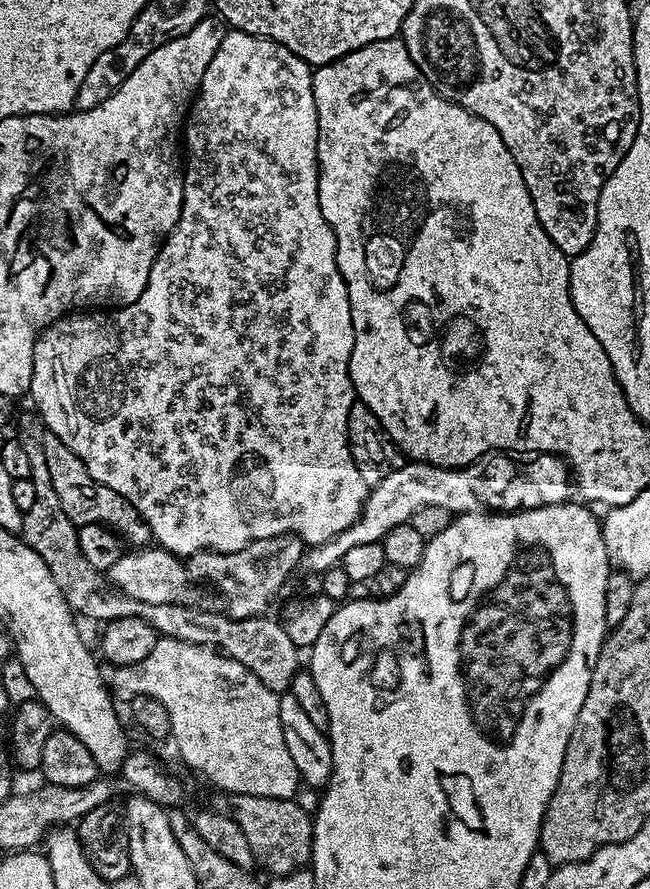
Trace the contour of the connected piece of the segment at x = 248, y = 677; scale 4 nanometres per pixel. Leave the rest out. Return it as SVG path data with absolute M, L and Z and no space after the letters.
M169 636L157 637L155 648L150 650L150 654L142 662L132 664L112 664L108 661L100 664L100 673L102 674L103 684L106 685L113 699L117 703L127 704L136 697L157 698L162 706L169 711L172 742L175 742L181 758L194 770L206 776L210 781L216 784L216 788L229 794L246 793L254 794L256 797L272 797L279 800L293 799L301 785L300 775L294 761L291 760L290 750L286 747L286 740L282 733L281 718L278 715L278 706L280 705L280 696L262 685L262 680L258 678L253 671L244 664L238 662L227 653L207 644L190 643L188 640L170 638Z

